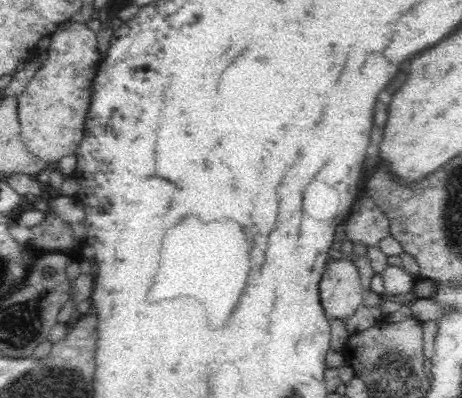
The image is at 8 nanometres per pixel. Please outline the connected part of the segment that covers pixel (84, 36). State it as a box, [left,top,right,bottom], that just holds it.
[18,21,101,167]

